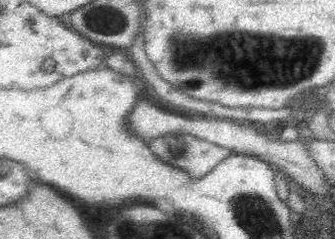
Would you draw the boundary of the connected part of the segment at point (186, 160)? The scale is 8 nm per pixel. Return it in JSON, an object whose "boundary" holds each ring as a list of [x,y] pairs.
{"boundary":[[[170,133],[151,139],[147,145],[163,163],[184,169],[190,179],[203,177],[231,153],[223,146],[186,133]]]}

